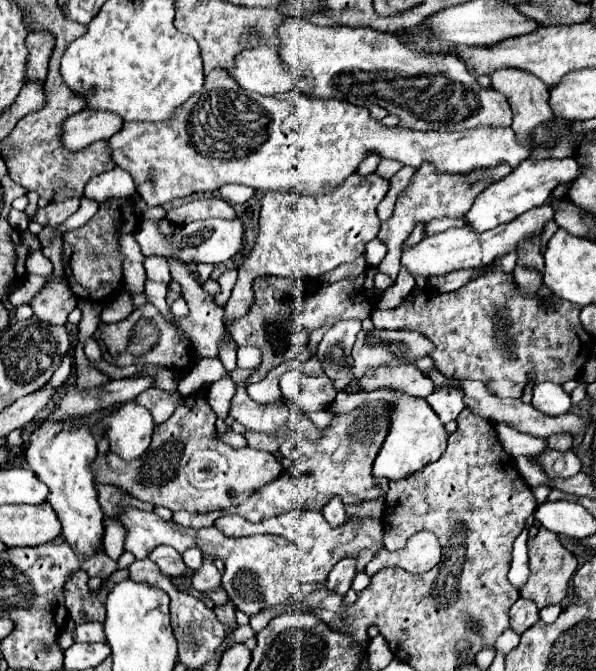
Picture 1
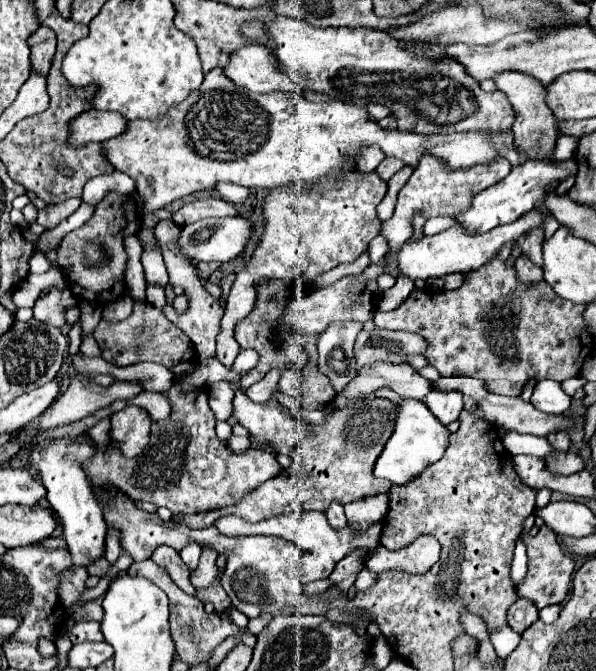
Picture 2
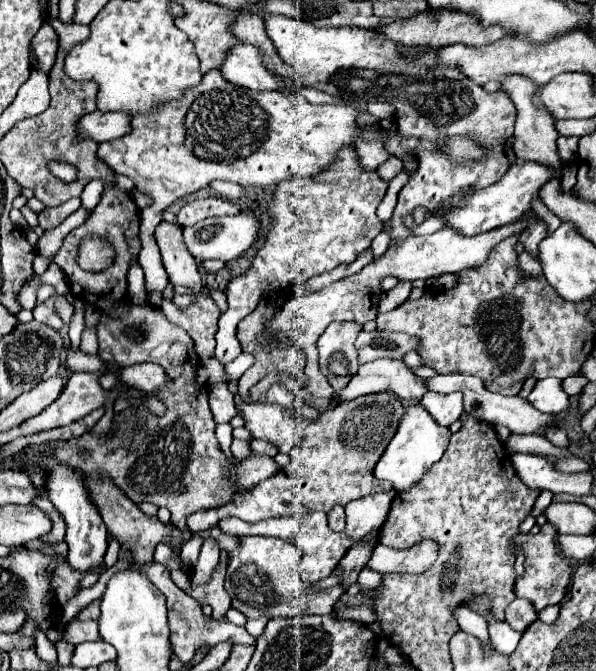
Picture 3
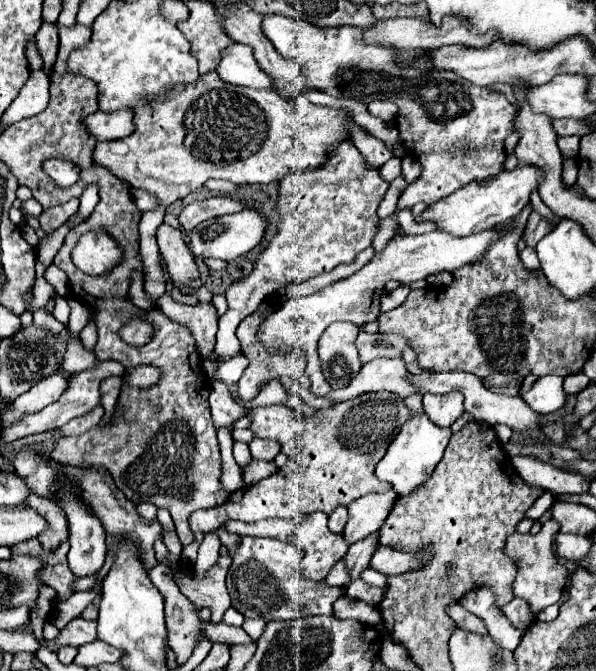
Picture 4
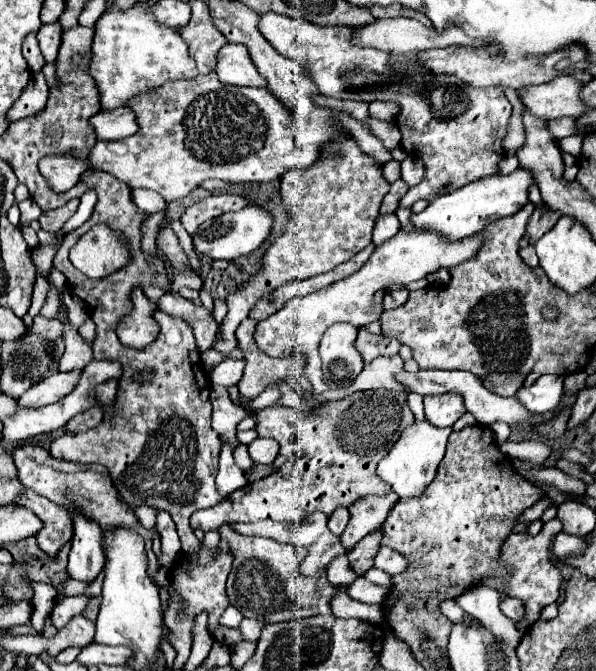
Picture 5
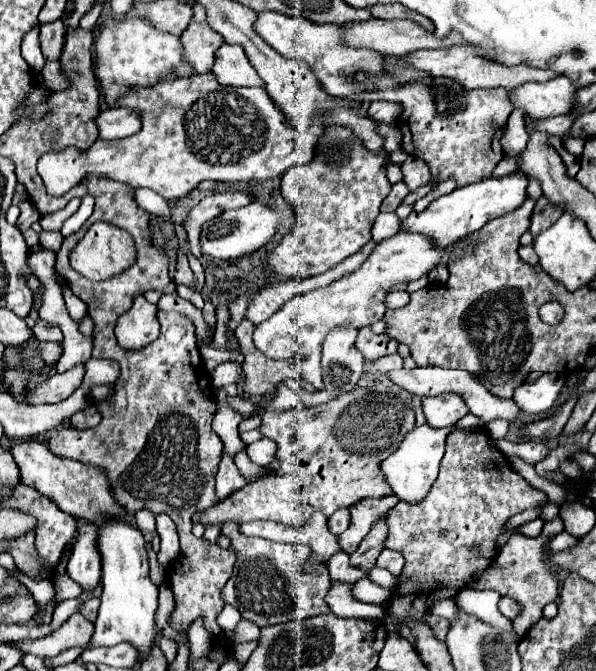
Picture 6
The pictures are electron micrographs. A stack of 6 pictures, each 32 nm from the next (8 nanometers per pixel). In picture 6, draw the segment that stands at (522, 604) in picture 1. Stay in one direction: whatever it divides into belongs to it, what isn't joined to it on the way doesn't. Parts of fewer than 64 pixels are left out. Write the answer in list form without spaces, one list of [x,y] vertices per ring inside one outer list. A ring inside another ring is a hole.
[[[502,598],[500,600],[500,604],[498,604],[498,608],[500,608],[500,612],[506,616],[506,618],[510,618],[510,620],[514,620],[518,614],[520,614],[520,604],[516,602],[516,600],[512,600],[512,598]]]

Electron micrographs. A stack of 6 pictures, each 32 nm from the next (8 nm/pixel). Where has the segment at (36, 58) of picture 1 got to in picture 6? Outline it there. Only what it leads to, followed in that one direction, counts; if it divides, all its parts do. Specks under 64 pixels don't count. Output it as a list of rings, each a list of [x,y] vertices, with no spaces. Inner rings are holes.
[[[62,20],[40,26],[40,48],[46,60],[58,60],[60,50],[64,46],[64,34],[66,34],[66,28]]]

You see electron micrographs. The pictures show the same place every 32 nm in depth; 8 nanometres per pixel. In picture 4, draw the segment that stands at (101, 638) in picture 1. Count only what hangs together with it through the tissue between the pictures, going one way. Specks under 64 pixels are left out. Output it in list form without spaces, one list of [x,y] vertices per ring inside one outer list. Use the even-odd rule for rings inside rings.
[[[74,618],[72,622],[68,622],[66,628],[60,630],[60,636],[52,642],[48,642],[48,646],[56,652],[58,646],[82,646],[86,642],[94,642],[96,636],[96,622],[94,620],[82,620],[82,618]]]

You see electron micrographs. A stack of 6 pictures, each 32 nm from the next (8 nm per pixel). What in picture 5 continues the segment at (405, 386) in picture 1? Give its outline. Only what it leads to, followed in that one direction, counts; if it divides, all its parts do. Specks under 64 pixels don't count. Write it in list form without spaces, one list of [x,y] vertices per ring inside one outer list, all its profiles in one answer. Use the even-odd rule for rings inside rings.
[[[392,356],[392,358],[376,358],[370,364],[364,366],[364,370],[360,372],[360,376],[356,376],[356,380],[348,386],[348,388],[336,388],[336,390],[328,390],[324,394],[314,396],[316,400],[342,400],[344,396],[356,394],[356,392],[364,392],[364,390],[378,390],[378,388],[386,388],[386,390],[396,390],[396,392],[404,392],[410,394],[404,384],[400,384],[396,380],[396,372],[404,372],[404,360],[400,356]]]

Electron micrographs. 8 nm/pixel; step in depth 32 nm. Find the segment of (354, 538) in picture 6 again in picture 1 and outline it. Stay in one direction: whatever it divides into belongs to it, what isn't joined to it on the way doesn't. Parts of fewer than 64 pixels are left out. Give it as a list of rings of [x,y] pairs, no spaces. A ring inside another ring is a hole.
[[[376,498],[376,500],[368,500],[364,504],[358,506],[348,506],[348,516],[358,516],[358,518],[380,518],[384,512],[384,498]]]

